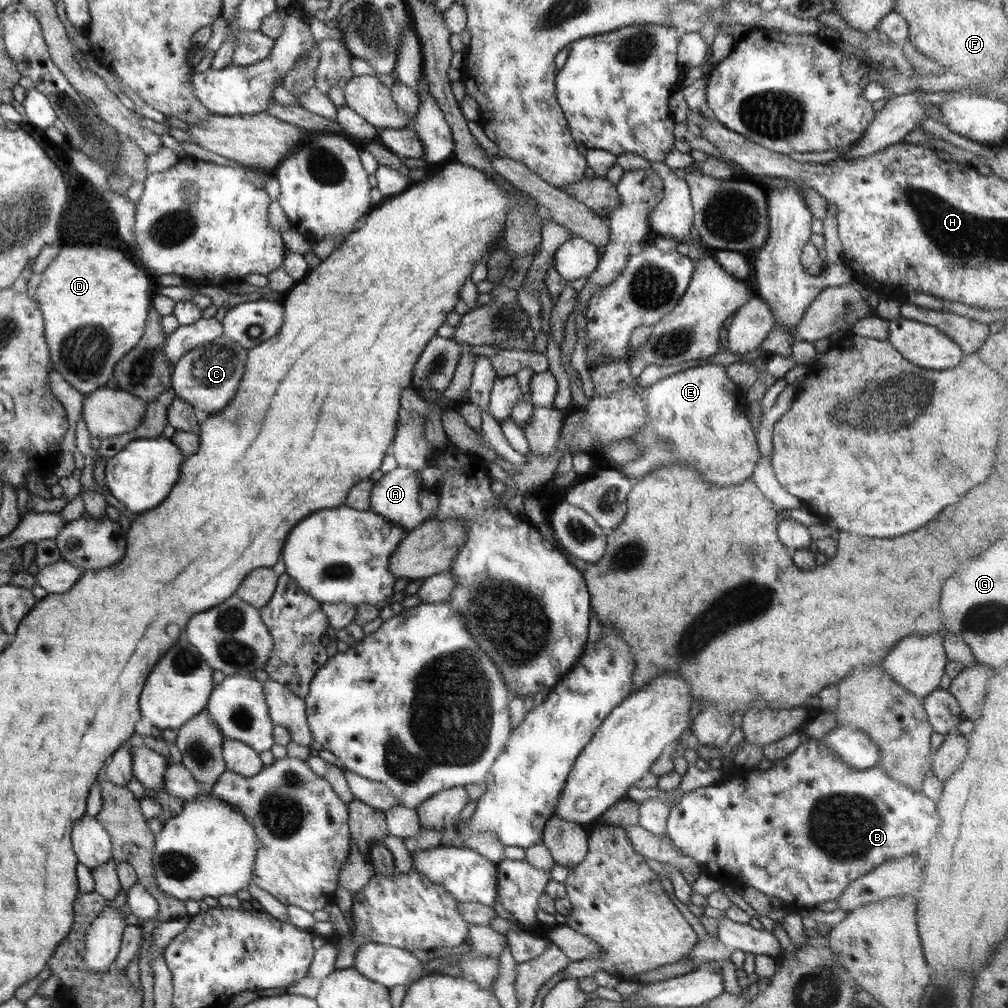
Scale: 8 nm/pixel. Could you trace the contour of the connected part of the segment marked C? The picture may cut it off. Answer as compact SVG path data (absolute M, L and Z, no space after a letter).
M223 336L183 355L181 360L172 365L172 388L175 396L209 415L221 411L236 395L246 369L248 352L248 349L240 347L234 340Z

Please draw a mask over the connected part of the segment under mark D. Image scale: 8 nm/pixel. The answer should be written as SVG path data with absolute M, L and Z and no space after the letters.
M90 246L90 248L62 248L60 254L56 256L56 260L49 264L47 268L41 273L41 282L35 290L35 297L38 300L41 312L46 312L46 337L50 336L50 352L54 354L54 369L58 371L66 382L68 382L74 389L78 390L85 396L100 389L100 386L105 387L106 382L112 378L112 374L116 371L117 364L144 338L146 318L148 318L148 310L153 305L153 300L150 300L150 278L144 270L140 270L134 262L130 262L120 250L110 250L110 248L100 248L100 246Z

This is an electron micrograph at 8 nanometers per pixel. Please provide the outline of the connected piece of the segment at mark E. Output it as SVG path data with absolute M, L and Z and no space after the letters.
M704 364L696 368L688 368L677 374L672 374L660 379L656 384L641 389L642 400L649 412L649 421L631 436L630 440L639 446L642 455L634 462L617 468L620 473L626 475L632 482L636 482L641 476L654 472L662 466L672 466L676 462L688 462L694 466L710 484L716 486L734 486L746 479L750 479L761 452L757 446L755 430L751 427L747 416L745 395L727 375L722 364Z

